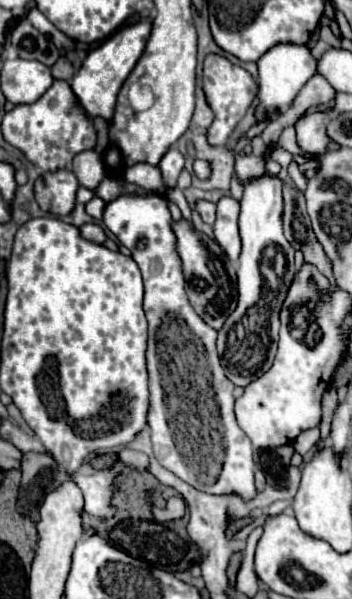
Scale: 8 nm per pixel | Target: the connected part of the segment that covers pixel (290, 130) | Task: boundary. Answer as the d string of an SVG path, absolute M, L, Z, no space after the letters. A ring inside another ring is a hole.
M294 126L287 127L283 130L278 140L278 144L292 155L301 153L300 147L297 144Z

